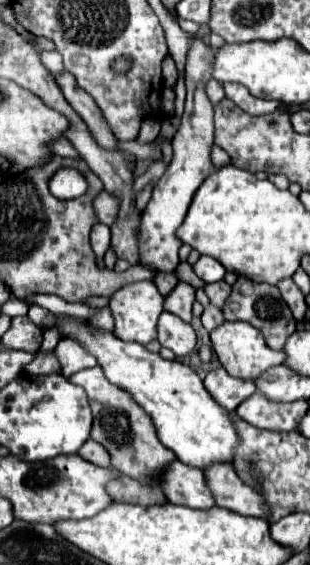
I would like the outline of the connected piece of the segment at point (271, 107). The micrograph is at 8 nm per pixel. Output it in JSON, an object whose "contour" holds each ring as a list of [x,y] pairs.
{"contour":[[[223,84],[223,86],[225,86],[225,96],[229,100],[233,100],[247,114],[253,114],[253,116],[269,114],[281,106],[281,102],[277,102],[277,100],[261,100],[261,98],[251,96],[249,90],[245,90],[245,86],[241,86],[241,84]]]}

